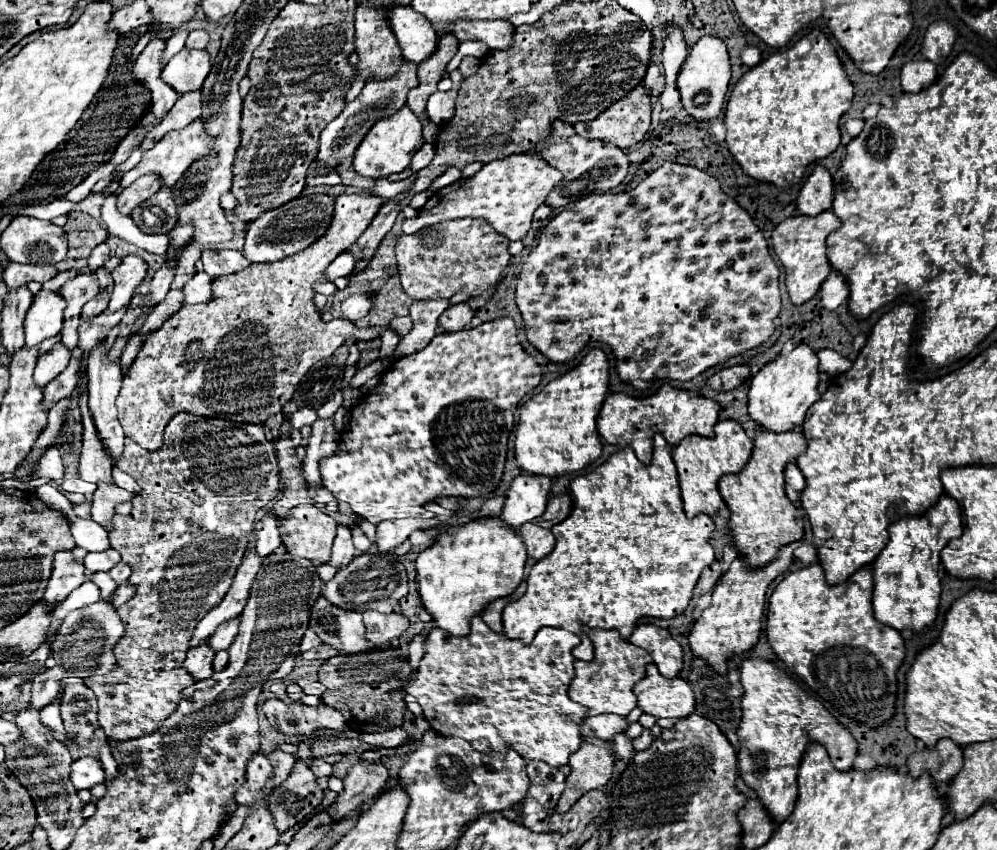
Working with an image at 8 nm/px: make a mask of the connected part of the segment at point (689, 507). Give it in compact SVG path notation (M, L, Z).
M724 420L716 424L716 436L704 438L704 436L688 436L678 446L672 448L672 458L678 468L680 478L680 490L684 500L684 512L686 516L698 516L700 512L712 516L718 510L722 510L726 504L718 492L718 480L726 474L740 472L752 454L752 440L746 436L744 428L736 420Z

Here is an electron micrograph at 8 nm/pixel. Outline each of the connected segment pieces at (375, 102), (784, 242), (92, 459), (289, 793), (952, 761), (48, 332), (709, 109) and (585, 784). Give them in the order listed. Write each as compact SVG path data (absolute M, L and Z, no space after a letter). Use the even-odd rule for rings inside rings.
M404 62L402 70L398 70L398 76L394 76L394 80L368 80L360 96L354 102L350 102L346 110L334 122L330 122L328 128L322 132L318 160L324 162L328 168L336 168L338 162L344 162L344 158L352 156L362 138L370 132L370 128L378 120L392 116L392 112L398 112L406 104L406 94L410 92L410 88L418 86L416 72L418 72L416 64Z
M822 212L818 216L790 216L784 222L780 222L772 230L772 246L778 256L778 260L784 266L786 274L786 288L790 294L790 300L800 306L808 302L822 286L822 282L830 274L830 262L826 260L826 238L830 232L838 230L842 224L834 216L834 212Z
M84 390L84 394L80 396L80 410L82 410L82 426L84 426L84 438L82 438L82 454L80 454L80 478L88 480L88 482L100 482L100 480L110 480L112 478L112 460L108 456L108 452L102 448L102 440L98 438L98 432L94 428L90 410L88 410L88 394Z
M296 762L290 778L270 796L270 810L280 834L300 822L306 822L306 818L310 818L310 814L322 804L322 798L324 790L318 786L310 766Z
M944 738L936 748L926 748L908 758L908 770L912 776L922 776L924 772L932 776L936 784L952 780L962 768L962 748L952 740Z
M40 290L26 314L26 346L38 346L48 336L56 336L62 330L66 302L58 292Z
M702 36L690 48L690 54L684 60L676 80L686 112L696 120L716 118L722 112L728 82L730 82L730 60L728 60L726 44L718 36Z
M584 740L580 750L570 756L570 776L566 778L566 790L556 804L556 812L568 812L582 794L606 786L612 778L614 754L612 744L602 740Z

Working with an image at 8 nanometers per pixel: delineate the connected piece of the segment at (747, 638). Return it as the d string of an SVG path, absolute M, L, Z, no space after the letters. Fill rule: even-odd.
M804 540L784 546L782 552L778 552L778 558L760 570L748 570L742 558L736 558L732 562L730 570L720 578L718 586L712 592L712 604L706 610L702 610L700 618L692 626L692 632L688 634L690 650L694 656L706 660L706 664L710 664L718 674L726 676L726 662L736 654L750 652L758 644L758 638L762 632L766 590L776 576L788 570L788 566L794 560L792 552L802 542Z

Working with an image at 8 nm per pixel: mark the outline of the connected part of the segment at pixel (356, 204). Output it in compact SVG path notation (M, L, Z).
M374 194L338 196L334 220L328 232L316 244L280 262L250 264L242 272L216 278L212 282L214 300L210 300L208 304L182 306L182 310L170 316L160 330L152 332L138 352L134 364L130 366L126 378L122 380L120 396L116 399L118 418L126 432L126 438L134 440L144 450L160 450L166 424L180 412L190 412L202 418L222 416L224 420L234 420L238 424L264 424L266 418L282 412L282 406L292 398L302 376L318 360L332 356L346 338L380 338L384 332L382 326L370 326L362 332L348 320L324 322L312 302L312 286L326 280L324 270L328 268L328 264L358 240L358 236L368 228L382 204L384 200Z

